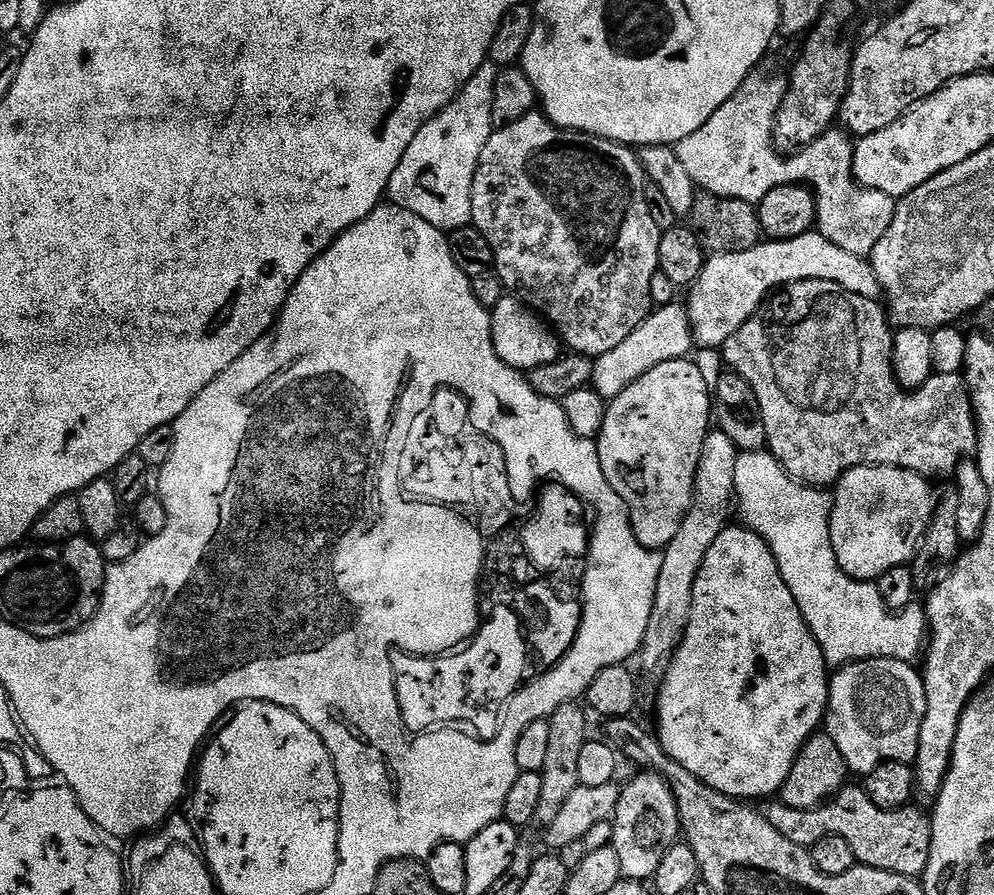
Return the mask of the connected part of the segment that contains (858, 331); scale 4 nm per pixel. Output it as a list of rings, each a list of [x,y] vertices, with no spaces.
[[[803,280],[797,284],[789,284],[783,290],[777,291],[761,307],[760,311],[743,324],[730,339],[722,346],[724,360],[731,371],[740,376],[754,390],[758,398],[758,406],[762,410],[762,422],[766,426],[768,435],[767,451],[775,456],[776,461],[801,484],[810,484],[821,490],[835,485],[841,476],[845,476],[851,468],[860,468],[864,464],[885,464],[891,468],[905,468],[925,478],[932,476],[951,477],[959,467],[961,461],[967,461],[976,452],[976,415],[972,409],[972,399],[968,387],[964,385],[961,374],[942,374],[937,372],[915,390],[909,390],[898,382],[894,374],[892,351],[894,350],[893,325],[886,311],[885,305],[879,299],[862,298],[862,294],[854,294],[838,282],[825,280]]]

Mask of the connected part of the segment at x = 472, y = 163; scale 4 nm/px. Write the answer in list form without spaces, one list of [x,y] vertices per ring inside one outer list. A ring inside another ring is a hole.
[[[494,63],[482,65],[459,94],[414,134],[414,142],[402,154],[402,162],[398,162],[398,170],[394,170],[388,183],[386,196],[391,203],[426,218],[430,226],[445,234],[472,223],[472,183],[482,150],[494,131],[494,86],[500,72]]]

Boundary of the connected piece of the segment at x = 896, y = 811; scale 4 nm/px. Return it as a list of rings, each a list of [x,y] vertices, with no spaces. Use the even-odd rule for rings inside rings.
[[[845,786],[827,804],[821,804],[818,808],[794,810],[785,804],[772,802],[773,804],[769,808],[765,807],[763,809],[763,813],[770,822],[770,826],[774,826],[774,830],[778,830],[786,838],[790,838],[790,842],[794,842],[798,846],[810,850],[818,842],[822,842],[822,838],[827,836],[846,838],[846,842],[850,842],[851,848],[854,849],[857,865],[866,868],[877,868],[883,872],[893,872],[899,876],[923,877],[926,866],[930,862],[930,850],[932,849],[932,822],[929,813],[916,808],[917,806],[879,808],[874,806],[874,802],[870,802],[870,798],[864,793],[863,787],[852,787]]]

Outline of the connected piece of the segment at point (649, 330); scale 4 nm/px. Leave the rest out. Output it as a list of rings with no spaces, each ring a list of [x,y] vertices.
[[[679,303],[657,307],[637,326],[634,334],[614,346],[614,350],[606,350],[606,354],[595,357],[591,387],[596,388],[604,400],[611,402],[626,390],[626,386],[638,382],[642,374],[650,374],[650,370],[654,370],[654,366],[662,366],[662,362],[685,359],[691,348],[694,348],[694,337],[687,307]]]

